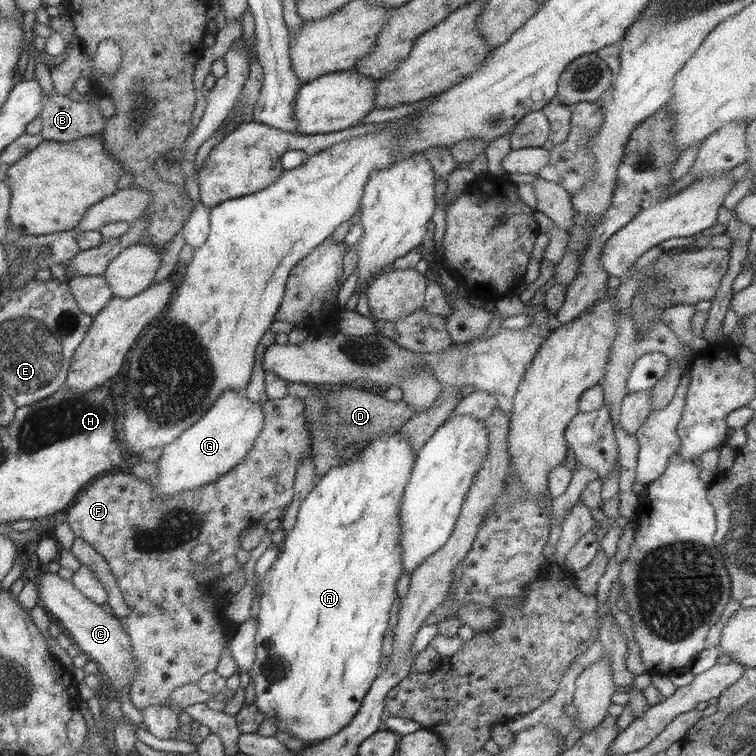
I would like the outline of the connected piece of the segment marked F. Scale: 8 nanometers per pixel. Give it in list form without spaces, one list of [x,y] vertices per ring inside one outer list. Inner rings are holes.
[[[286,394],[282,398],[267,399],[262,404],[265,418],[263,428],[255,437],[246,457],[215,482],[193,490],[183,490],[169,498],[151,498],[151,478],[139,480],[130,473],[105,473],[91,482],[86,492],[79,494],[66,512],[65,522],[73,531],[74,538],[85,540],[106,560],[129,610],[127,617],[120,622],[129,636],[129,652],[133,654],[136,665],[130,676],[128,694],[130,702],[139,711],[147,706],[166,706],[180,715],[183,711],[166,704],[170,692],[185,684],[196,684],[203,674],[215,671],[221,649],[229,648],[235,624],[223,614],[229,595],[217,590],[219,576],[211,578],[207,571],[217,561],[235,554],[241,548],[239,534],[244,528],[254,525],[261,514],[271,508],[285,508],[291,502],[295,494],[293,484],[297,466],[302,458],[312,452],[301,398]],[[203,542],[211,546],[211,551],[203,566],[199,566],[191,561],[189,554],[197,544]]]

